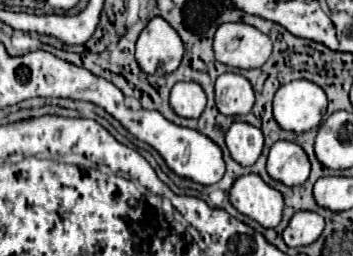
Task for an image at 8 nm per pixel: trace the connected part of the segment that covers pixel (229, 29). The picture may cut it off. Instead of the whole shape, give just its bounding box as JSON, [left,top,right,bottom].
[213,22,273,70]

